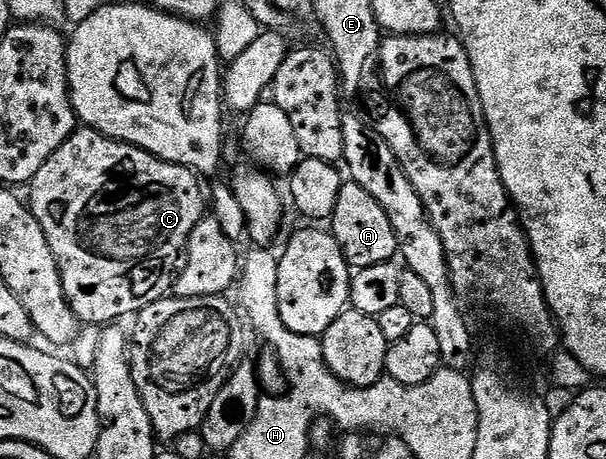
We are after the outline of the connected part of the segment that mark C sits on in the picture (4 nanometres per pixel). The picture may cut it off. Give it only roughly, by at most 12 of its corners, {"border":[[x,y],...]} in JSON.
{"border":[[74,130],[28,184],[79,324],[167,298],[189,167]]}

